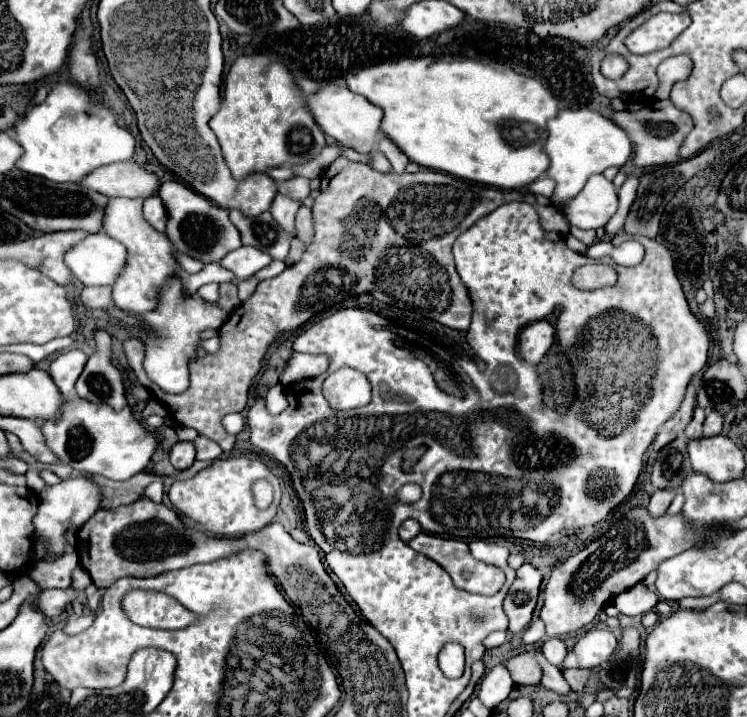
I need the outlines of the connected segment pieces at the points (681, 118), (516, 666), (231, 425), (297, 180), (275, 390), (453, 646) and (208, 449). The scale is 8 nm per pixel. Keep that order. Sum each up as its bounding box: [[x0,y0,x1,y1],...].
[[612,99,694,167],[508,655,540,685],[224,413,246,435],[278,177,310,199],[266,384,288,414],[440,643,464,677],[194,437,222,459]]

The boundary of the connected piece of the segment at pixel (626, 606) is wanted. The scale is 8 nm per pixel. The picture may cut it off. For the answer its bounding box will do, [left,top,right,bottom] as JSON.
[614,583,658,615]

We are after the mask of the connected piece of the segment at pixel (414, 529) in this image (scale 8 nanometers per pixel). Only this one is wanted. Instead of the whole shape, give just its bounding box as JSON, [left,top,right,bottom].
[400,519,422,541]

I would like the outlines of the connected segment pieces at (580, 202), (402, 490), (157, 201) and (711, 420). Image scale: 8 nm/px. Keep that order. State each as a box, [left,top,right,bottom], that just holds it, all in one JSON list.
[[564,175,618,229],[396,481,422,505],[144,195,168,231],[704,411,724,437]]

